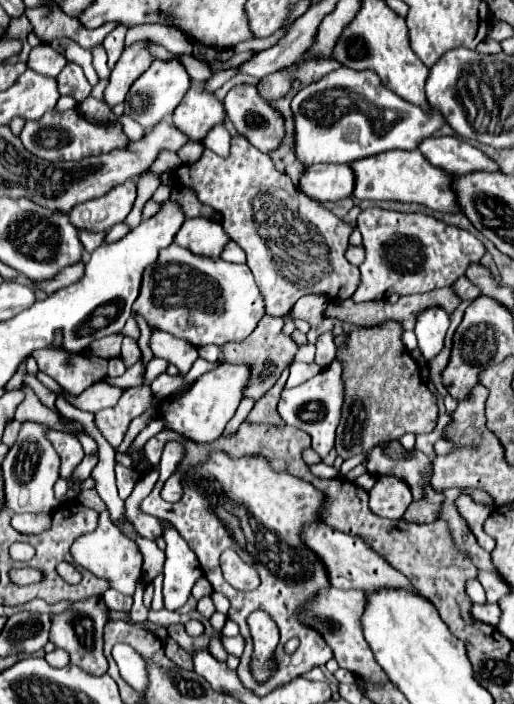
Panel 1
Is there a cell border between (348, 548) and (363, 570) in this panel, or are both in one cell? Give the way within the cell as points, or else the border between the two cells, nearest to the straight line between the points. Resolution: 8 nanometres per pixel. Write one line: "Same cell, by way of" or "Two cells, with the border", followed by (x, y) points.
Same cell, by way of (353, 559)

